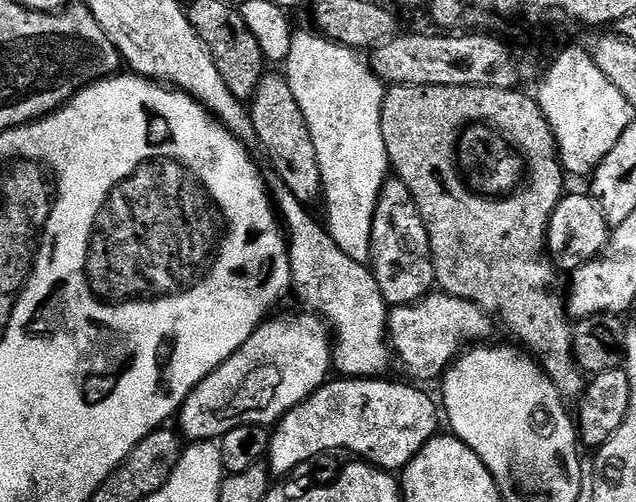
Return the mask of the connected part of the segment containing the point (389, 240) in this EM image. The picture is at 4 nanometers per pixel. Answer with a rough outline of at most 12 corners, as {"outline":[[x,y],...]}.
{"outline":[[386,178],[368,266],[390,308],[437,281],[411,189]]}

